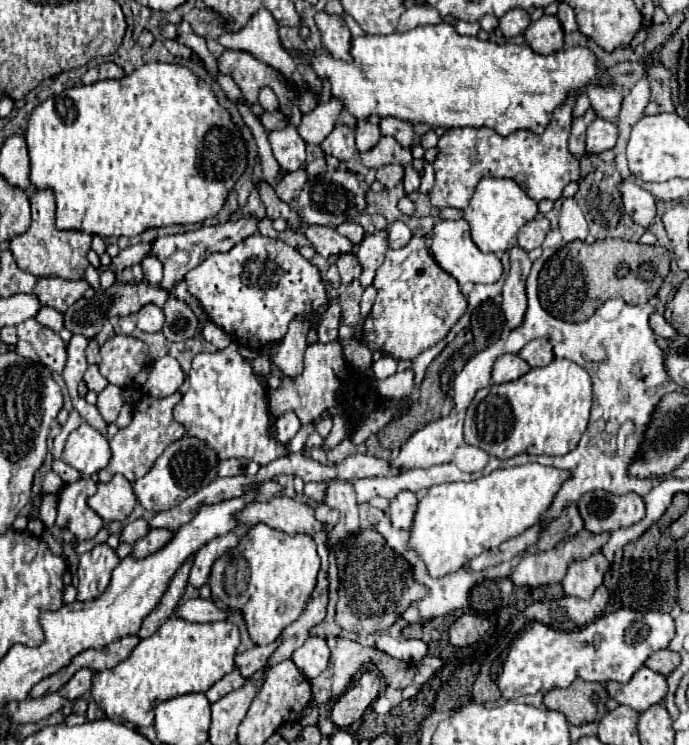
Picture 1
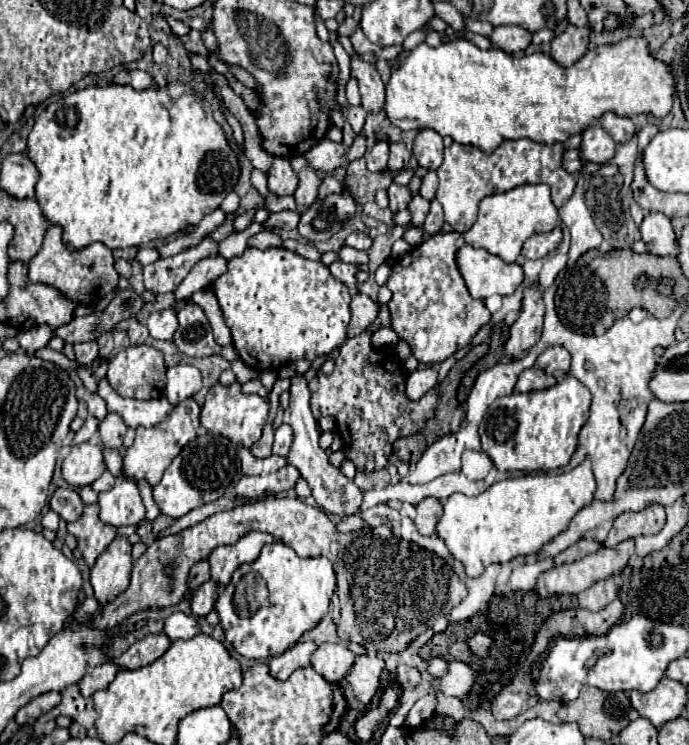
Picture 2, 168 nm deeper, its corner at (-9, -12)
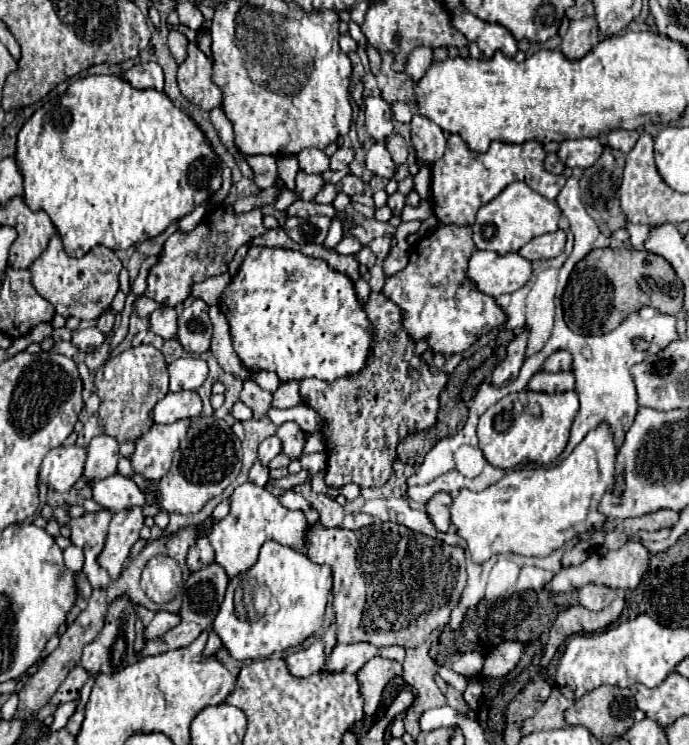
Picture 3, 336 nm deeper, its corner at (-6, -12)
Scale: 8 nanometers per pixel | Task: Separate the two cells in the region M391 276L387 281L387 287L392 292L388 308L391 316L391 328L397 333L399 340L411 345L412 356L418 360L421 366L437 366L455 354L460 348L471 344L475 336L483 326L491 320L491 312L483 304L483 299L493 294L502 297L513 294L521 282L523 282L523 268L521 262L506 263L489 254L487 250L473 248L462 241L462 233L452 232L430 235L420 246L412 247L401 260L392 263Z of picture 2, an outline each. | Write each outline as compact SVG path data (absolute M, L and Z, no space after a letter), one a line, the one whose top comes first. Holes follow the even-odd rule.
M456 230L448 234L439 232L392 263L393 269L386 284L392 292L388 302L391 328L400 341L411 345L412 356L421 366L437 366L444 362L460 348L471 344L473 336L491 320L491 312L483 300L469 294L460 275L456 252L462 243L462 233Z
M464 242L460 245L458 252L456 252L456 263L460 270L460 275L464 278L464 284L466 284L469 294L475 299L483 300L493 294L501 295L502 297L513 294L521 286L521 282L525 278L521 262L503 262L501 258L489 254L487 250L473 248L473 246Z

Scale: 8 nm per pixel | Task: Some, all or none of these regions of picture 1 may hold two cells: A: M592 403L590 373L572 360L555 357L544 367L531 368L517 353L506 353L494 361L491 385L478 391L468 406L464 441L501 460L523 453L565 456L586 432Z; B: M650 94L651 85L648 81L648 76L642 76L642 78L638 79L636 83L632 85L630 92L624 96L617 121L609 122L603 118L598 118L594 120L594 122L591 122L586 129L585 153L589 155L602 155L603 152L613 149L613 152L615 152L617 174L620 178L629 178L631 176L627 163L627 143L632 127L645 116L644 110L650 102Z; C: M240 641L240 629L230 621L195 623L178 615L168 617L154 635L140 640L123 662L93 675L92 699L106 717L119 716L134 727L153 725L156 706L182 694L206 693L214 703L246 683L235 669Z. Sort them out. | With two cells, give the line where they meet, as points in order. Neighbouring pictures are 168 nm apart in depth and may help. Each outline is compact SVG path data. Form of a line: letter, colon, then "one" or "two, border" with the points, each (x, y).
A: two, border (531, 368), (511, 381), (491, 383)
B: two, border (617, 121), (618, 135), (613, 149)
C: two, border (235, 669), (232, 669), (218, 679), (205, 692)

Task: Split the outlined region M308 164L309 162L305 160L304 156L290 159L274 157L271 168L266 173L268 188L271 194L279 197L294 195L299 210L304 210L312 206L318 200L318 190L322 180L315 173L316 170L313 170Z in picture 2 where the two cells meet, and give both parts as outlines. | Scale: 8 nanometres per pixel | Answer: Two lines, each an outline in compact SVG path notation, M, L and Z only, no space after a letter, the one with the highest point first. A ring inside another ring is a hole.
M304 156L290 158L291 166L298 177L299 183L294 192L294 198L299 210L312 206L318 200L318 190L322 180L315 173Z
M274 157L266 176L271 194L279 197L294 195L299 180L291 166L290 159Z

